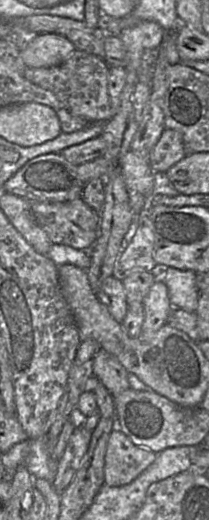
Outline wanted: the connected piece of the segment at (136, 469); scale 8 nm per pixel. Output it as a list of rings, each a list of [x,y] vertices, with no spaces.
[[[118,427],[109,436],[105,454],[105,484],[124,486],[135,480],[157,457],[157,453],[135,444]]]

